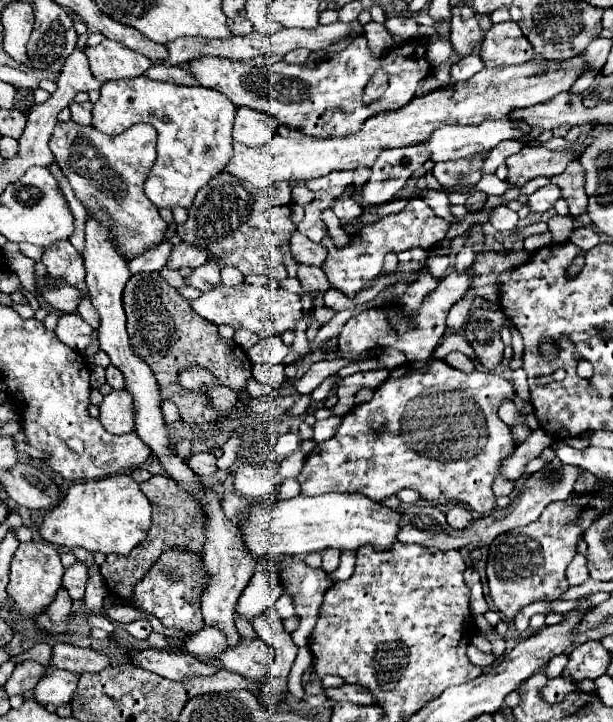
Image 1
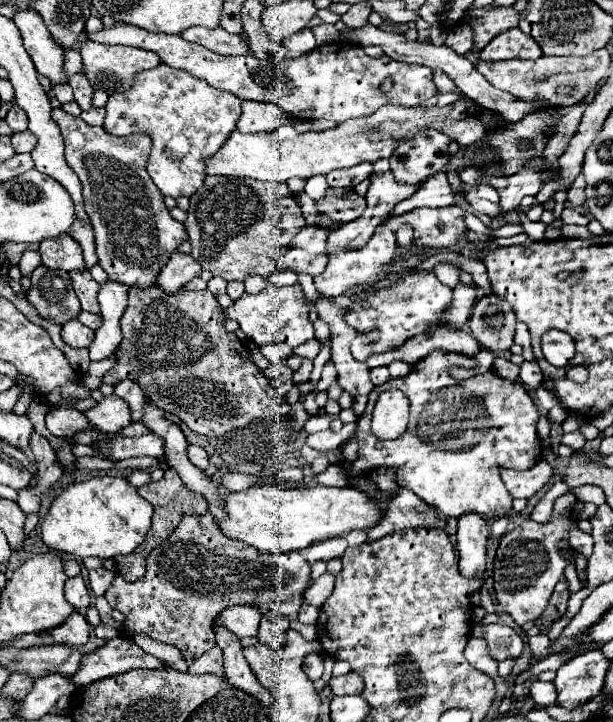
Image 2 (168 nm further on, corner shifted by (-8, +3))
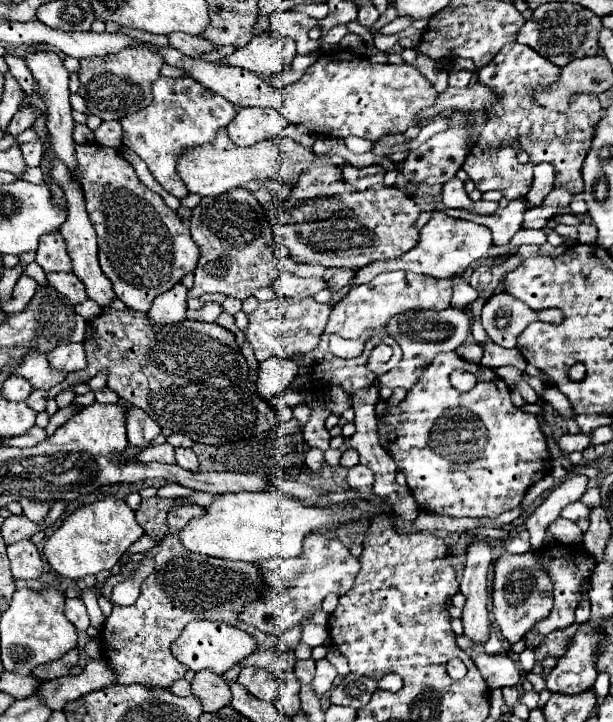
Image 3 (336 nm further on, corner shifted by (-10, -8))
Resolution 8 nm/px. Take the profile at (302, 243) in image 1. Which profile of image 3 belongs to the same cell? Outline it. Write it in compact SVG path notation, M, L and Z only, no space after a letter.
M282 272L280 278L274 282L274 290L278 292L278 296L292 298L292 300L312 298L322 288L324 288L322 278L298 278L290 272Z

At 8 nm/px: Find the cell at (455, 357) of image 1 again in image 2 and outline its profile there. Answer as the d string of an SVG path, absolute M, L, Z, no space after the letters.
M482 349L482 351L478 351L476 355L474 355L474 361L476 361L476 367L472 369L474 373L486 373L486 369L490 369L492 367L492 361L494 361L494 353L490 353L490 351L486 351L486 349Z

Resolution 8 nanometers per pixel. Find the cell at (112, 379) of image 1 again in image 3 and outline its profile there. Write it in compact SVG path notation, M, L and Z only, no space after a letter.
M136 406L126 408L126 430L130 446L138 448L146 448L160 434L160 426Z

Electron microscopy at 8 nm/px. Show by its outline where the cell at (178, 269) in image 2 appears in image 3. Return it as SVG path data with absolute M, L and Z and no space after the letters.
M176 284L172 290L156 296L148 318L154 324L176 324L186 318L186 294L188 290L182 284Z

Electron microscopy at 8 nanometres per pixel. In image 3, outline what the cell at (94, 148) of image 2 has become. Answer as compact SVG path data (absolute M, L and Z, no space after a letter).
M76 144L76 156L78 156L78 176L86 198L86 210L98 234L100 268L110 278L116 298L120 298L132 310L148 312L152 300L158 294L164 294L174 284L178 284L186 274L196 270L200 248L196 248L196 242L190 236L190 220L182 220L176 210L166 206L160 194L148 190L138 180L132 164L124 160L118 150L104 148L100 144Z

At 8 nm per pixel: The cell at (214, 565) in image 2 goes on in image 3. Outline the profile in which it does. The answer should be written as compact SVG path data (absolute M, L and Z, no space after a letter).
M196 504L174 506L168 512L168 536L164 536L164 540L158 542L152 550L144 554L134 554L130 562L118 574L110 576L104 582L102 596L110 598L114 584L130 576L138 568L138 562L144 556L152 556L156 560L156 570L144 580L142 592L136 604L132 606L114 604L112 614L106 618L98 636L102 658L108 662L110 670L114 672L116 684L142 684L142 686L152 686L152 688L154 686L170 688L172 682L184 678L186 668L172 656L170 644L180 636L184 626L192 620L212 620L212 622L238 626L240 630L244 630L256 639L257 651L267 649L265 643L267 636L238 620L240 610L248 602L254 602L262 588L258 566L248 564L248 562L232 562L232 560L192 554L178 540L180 528L184 528L192 518L198 518L202 512L204 508Z

